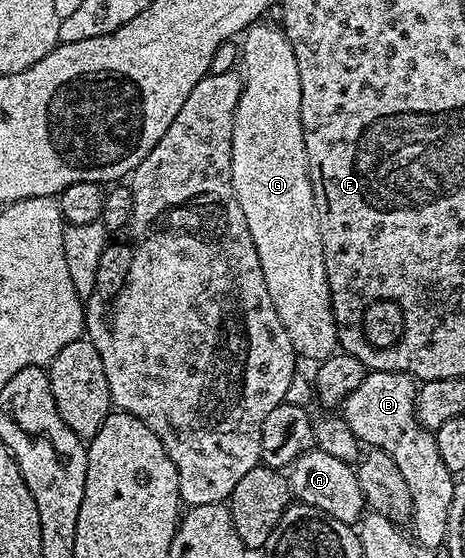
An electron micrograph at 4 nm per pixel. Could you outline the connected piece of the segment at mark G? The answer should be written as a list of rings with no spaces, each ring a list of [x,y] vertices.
[[[252,25],[241,38],[243,91],[233,120],[231,183],[237,204],[241,204],[241,212],[245,212],[245,224],[249,224],[249,236],[253,236],[257,260],[261,260],[265,276],[265,288],[269,288],[277,316],[281,316],[281,324],[285,332],[289,332],[296,355],[300,359],[312,358],[312,363],[318,364],[340,349],[339,326],[333,316],[329,276],[325,272],[325,256],[321,248],[321,228],[301,128],[301,76],[297,72],[293,44],[289,44],[286,32],[278,25],[263,25]]]

